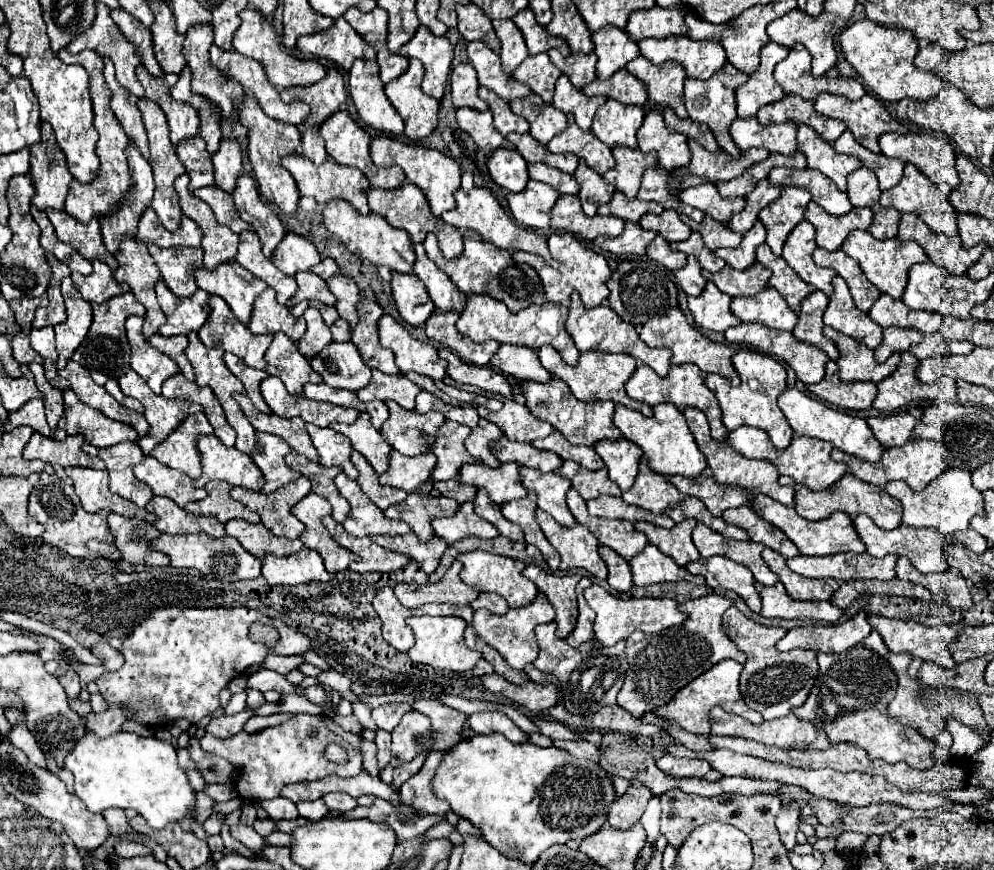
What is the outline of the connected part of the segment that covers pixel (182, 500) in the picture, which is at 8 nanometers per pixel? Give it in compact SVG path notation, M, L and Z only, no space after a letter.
M145 457L139 465L133 467L133 471L137 479L153 489L153 495L169 497L179 507L185 507L191 501L201 501L207 495L207 491L193 485L193 479L189 479L181 471L171 471L169 467L163 467L155 457Z

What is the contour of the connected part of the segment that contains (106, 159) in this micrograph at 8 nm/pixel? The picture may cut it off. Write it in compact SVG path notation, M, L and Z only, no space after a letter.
M65 49L59 51L57 55L63 63L77 63L81 65L87 73L89 73L89 89L91 89L91 101L93 101L93 127L99 133L99 141L97 141L97 155L101 159L101 171L95 179L95 183L71 183L69 185L69 193L67 193L67 201L65 201L65 211L75 217L79 223L89 223L93 217L109 217L119 209L119 203L123 201L123 197L129 193L131 189L131 173L129 173L129 161L127 161L127 135L123 133L123 129L119 127L119 123L115 123L115 115L111 115L111 107L109 107L109 89L107 83L103 79L103 57L95 55L95 51L83 51L77 55L67 53Z

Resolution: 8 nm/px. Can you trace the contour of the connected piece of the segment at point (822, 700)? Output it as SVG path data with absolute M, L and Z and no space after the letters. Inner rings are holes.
M853 647L845 655L817 653L819 675L807 701L793 709L803 721L819 725L831 745L853 743L867 751L869 759L883 759L887 763L905 761L915 769L929 769L935 765L933 741L921 737L915 729L903 727L887 717L887 703L895 697L897 679L889 665L865 647ZM845 657L845 659L843 659Z

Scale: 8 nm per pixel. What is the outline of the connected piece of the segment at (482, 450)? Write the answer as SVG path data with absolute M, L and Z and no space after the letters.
M481 419L481 421L479 421L479 427L475 427L475 429L471 431L471 435L467 437L465 447L467 447L467 451L469 451L473 457L479 457L485 465L489 465L489 467L501 467L503 463L491 453L491 447L489 447L491 441L501 439L501 437L505 437L505 433L503 433L495 423Z

